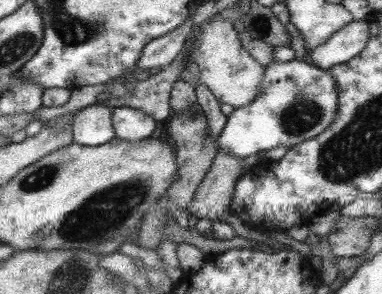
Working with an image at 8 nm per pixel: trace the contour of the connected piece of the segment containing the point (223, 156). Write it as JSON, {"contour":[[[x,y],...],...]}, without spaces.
{"contour":[[[217,150],[211,167],[205,173],[203,180],[199,182],[199,186],[195,188],[193,201],[191,201],[191,205],[185,210],[185,213],[189,216],[193,215],[198,220],[201,218],[212,221],[222,220],[224,224],[227,224],[234,231],[234,236],[239,236],[251,242],[258,242],[262,240],[262,232],[245,226],[242,220],[232,215],[230,210],[235,180],[243,173],[242,171],[245,171],[243,165],[243,159],[233,157],[231,153]]]}

